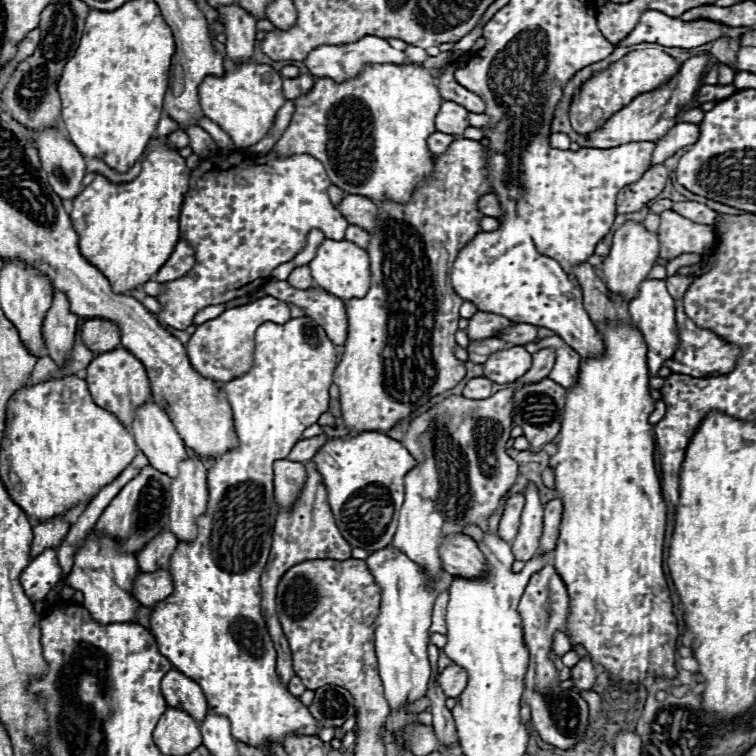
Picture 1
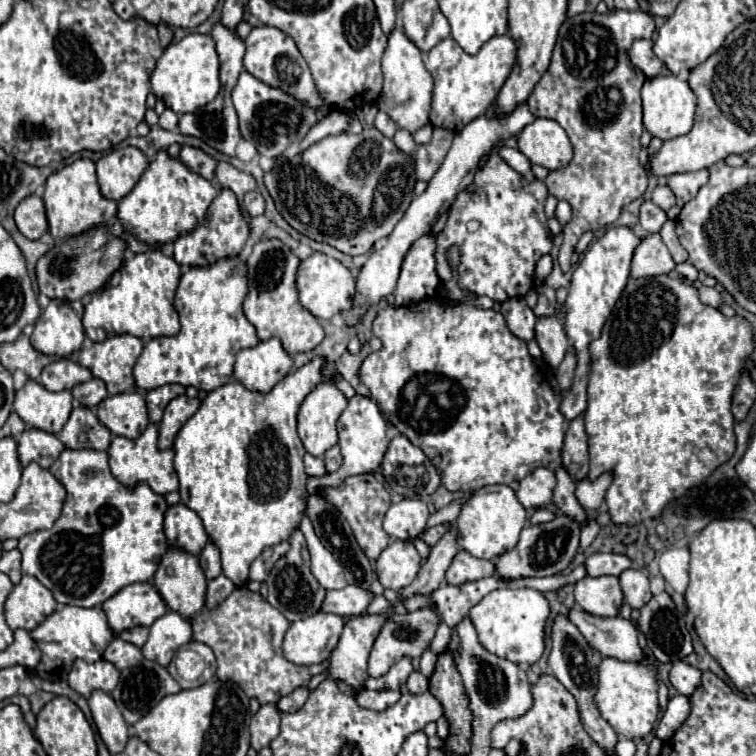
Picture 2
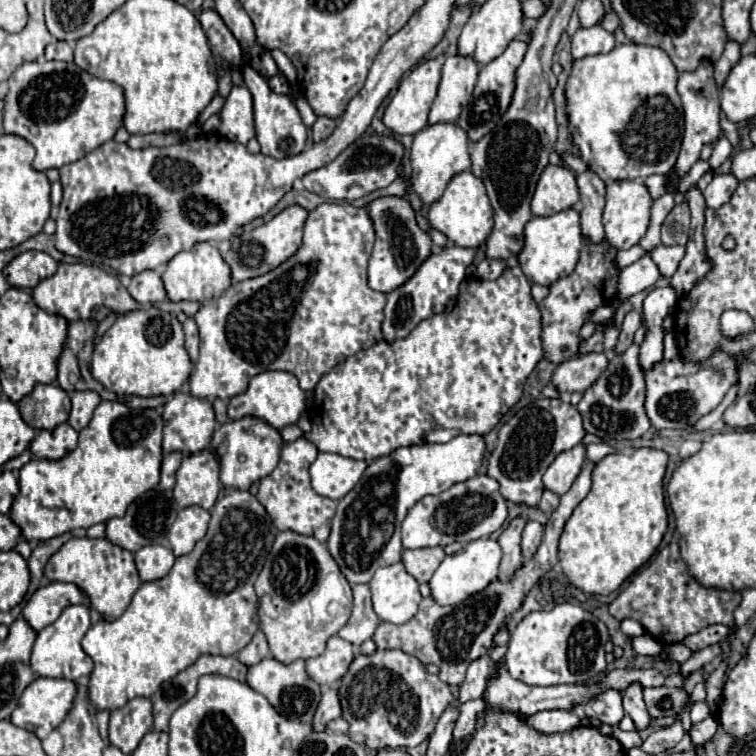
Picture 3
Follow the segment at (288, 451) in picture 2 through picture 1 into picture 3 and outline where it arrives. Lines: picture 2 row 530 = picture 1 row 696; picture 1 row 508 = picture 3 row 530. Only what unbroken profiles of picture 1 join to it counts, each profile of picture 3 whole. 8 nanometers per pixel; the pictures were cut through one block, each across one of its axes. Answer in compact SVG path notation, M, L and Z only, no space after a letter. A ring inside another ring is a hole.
M232 490L230 494L222 496L214 508L210 510L212 518L210 518L210 526L208 526L208 532L202 540L196 542L194 550L190 554L184 554L184 556L178 556L172 570L160 578L160 580L154 580L154 582L142 582L142 586L136 590L130 606L126 608L126 612L108 622L108 620L98 620L84 636L82 640L82 648L84 652L94 660L94 672L90 676L90 702L94 704L96 710L114 710L114 708L122 708L128 700L132 700L134 696L152 696L158 686L164 682L164 680L170 680L170 676L176 676L178 672L182 672L184 668L188 668L190 664L194 664L194 660L200 656L200 654L220 654L220 656L230 656L230 654L238 654L254 636L254 632L258 630L258 596L254 592L254 580L258 578L258 572L262 570L262 564L266 560L266 554L270 552L272 544L274 544L274 534L276 534L276 528L268 516L268 512L262 508L262 504L256 500L256 496L252 496L248 490Z

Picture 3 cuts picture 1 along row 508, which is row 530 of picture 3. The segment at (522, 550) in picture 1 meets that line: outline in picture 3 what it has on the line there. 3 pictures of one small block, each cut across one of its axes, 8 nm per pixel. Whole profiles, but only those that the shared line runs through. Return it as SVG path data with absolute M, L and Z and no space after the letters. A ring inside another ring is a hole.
M528 522L522 532L522 556L524 560L530 560L534 556L540 540L542 540L544 526L540 522Z

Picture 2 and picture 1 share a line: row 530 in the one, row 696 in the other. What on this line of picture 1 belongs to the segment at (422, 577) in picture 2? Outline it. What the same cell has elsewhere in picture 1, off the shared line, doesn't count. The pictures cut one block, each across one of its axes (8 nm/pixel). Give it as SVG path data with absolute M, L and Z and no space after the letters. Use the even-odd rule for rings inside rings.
M448 666L440 672L438 682L440 682L440 686L448 698L456 698L466 688L468 676L460 666Z

